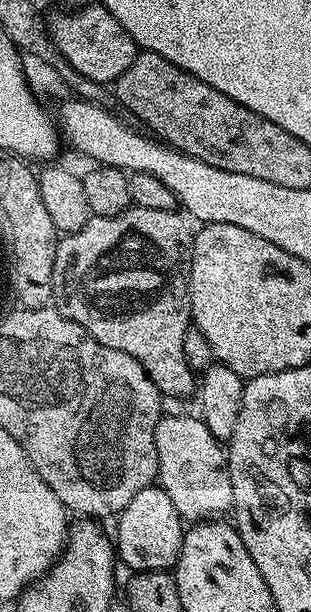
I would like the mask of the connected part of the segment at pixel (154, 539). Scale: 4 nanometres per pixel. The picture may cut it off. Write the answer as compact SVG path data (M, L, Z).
M158 484L141 488L126 508L117 515L119 522L119 542L117 538L117 558L131 569L131 572L145 570L166 570L174 567L181 552L185 522L180 518L177 508Z

